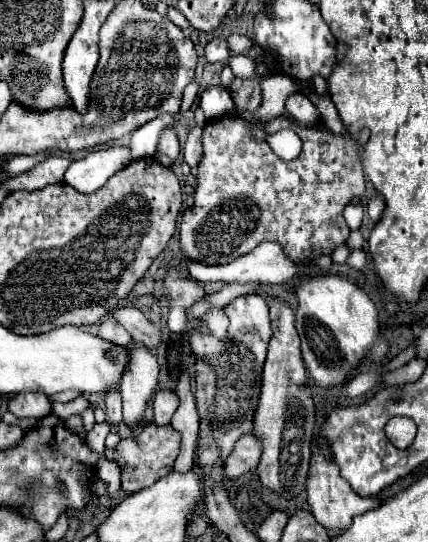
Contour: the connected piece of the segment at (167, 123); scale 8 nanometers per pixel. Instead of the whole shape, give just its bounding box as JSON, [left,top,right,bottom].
[129,115,177,159]

